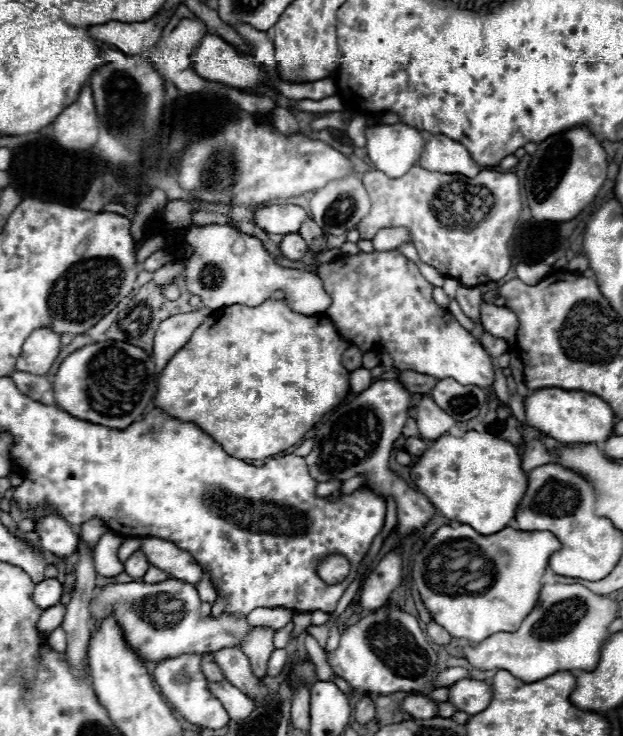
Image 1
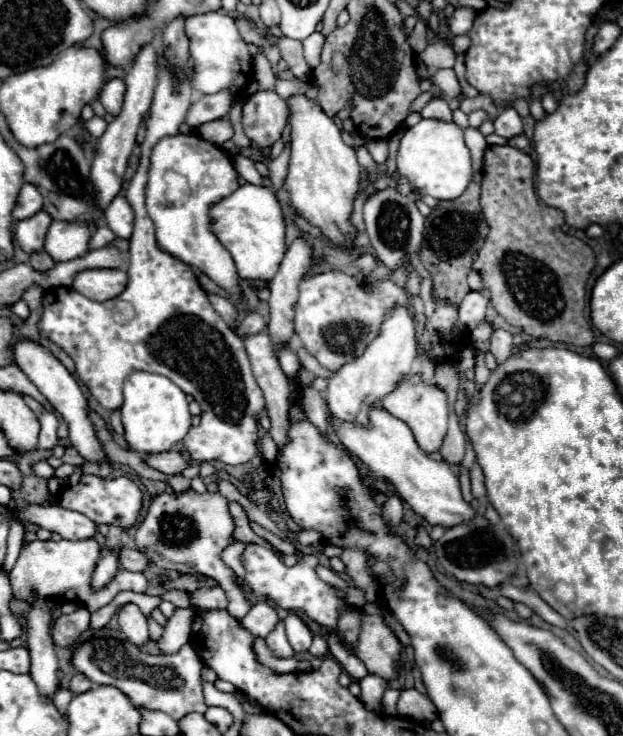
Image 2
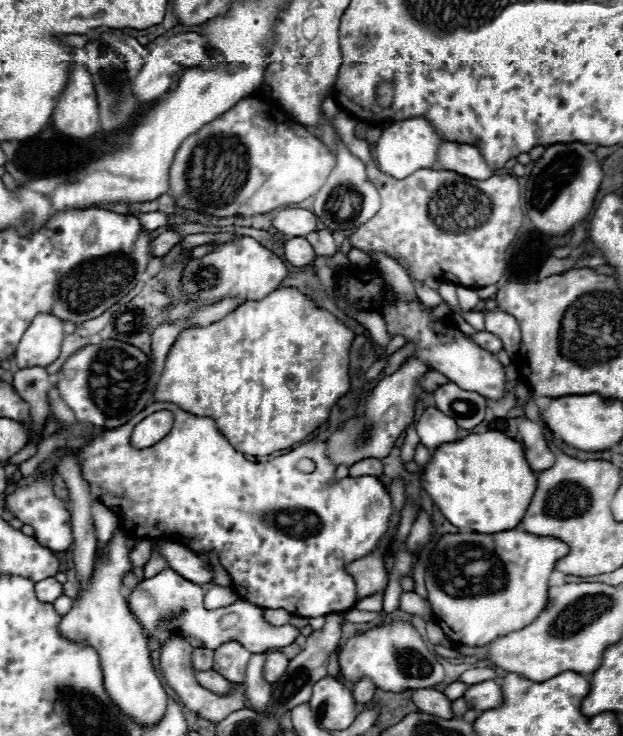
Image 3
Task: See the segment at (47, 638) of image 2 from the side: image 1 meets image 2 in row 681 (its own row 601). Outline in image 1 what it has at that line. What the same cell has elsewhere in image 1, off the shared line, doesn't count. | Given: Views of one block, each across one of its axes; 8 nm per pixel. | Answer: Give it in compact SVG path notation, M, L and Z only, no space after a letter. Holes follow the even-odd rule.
M56 578L42 580L40 584L36 584L34 594L32 594L36 606L42 608L42 610L46 610L50 606L56 606L60 602L60 596L62 596L62 584Z

